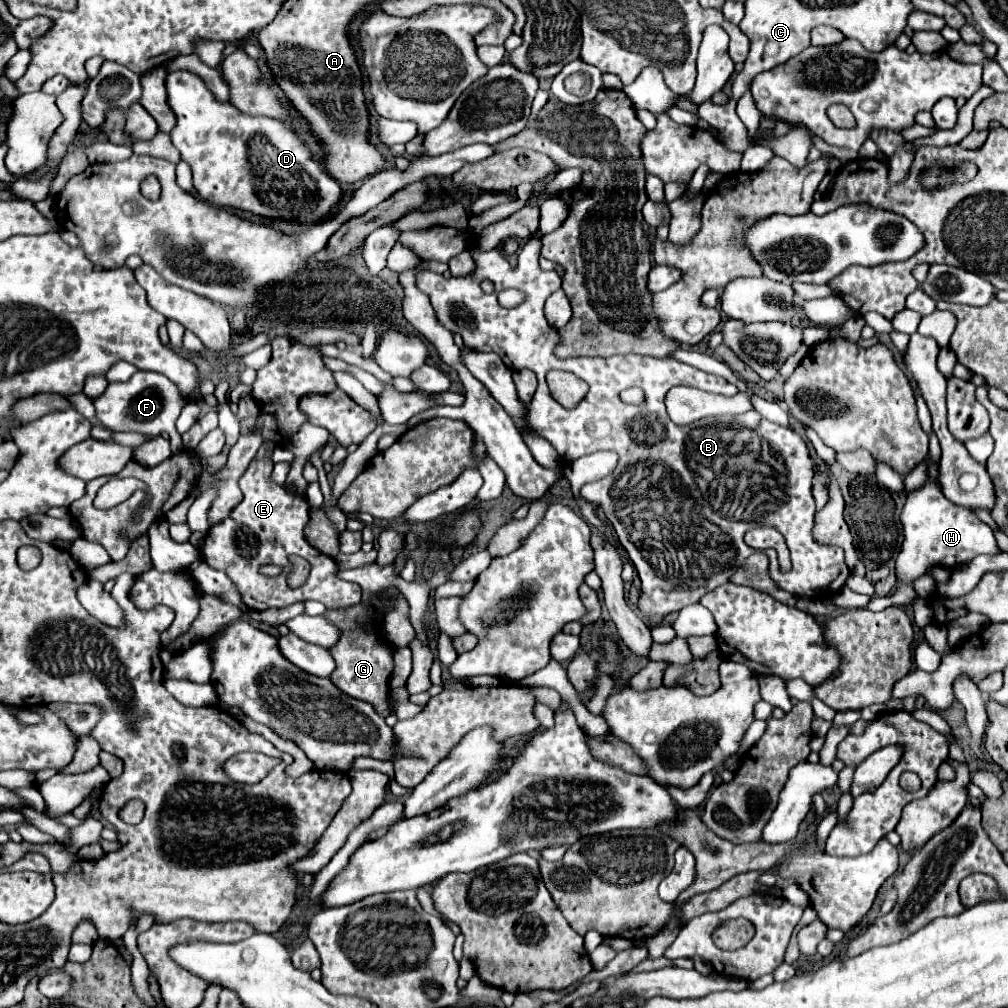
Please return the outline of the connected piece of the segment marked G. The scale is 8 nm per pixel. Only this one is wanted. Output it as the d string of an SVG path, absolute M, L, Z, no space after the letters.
M381 596L379 598L379 606L377 606L377 602L373 602L369 606L355 604L355 606L347 606L347 608L329 608L325 612L325 618L341 630L341 638L331 648L331 656L337 662L333 674L329 676L331 682L341 692L345 692L347 696L353 696L357 700L365 700L365 702L373 704L375 712L379 716L383 716L383 718L391 714L391 704L389 704L389 676L391 676L391 672L395 668L393 646L389 646L389 642L383 642L379 632L369 632L369 630L361 628L359 618L363 616L369 624L377 626L377 614L379 612L385 614L391 608L393 608L393 598L391 596Z

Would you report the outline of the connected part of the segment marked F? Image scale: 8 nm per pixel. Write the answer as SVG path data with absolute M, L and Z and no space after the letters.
M139 370L127 382L109 384L105 394L93 400L93 404L99 422L113 432L141 432L149 438L167 432L171 436L171 442L179 442L179 434L175 434L175 420L179 418L187 400L169 378L157 372Z

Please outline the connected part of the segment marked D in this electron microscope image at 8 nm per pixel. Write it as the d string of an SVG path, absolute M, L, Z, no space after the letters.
M189 70L167 74L169 104L177 116L171 140L193 170L197 194L221 208L247 210L271 218L321 220L341 200L341 186L281 120L245 116L233 104L219 102L205 82Z

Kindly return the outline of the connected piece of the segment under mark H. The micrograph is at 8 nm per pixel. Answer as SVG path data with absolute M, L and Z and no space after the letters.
M927 456L925 474L927 474L925 484L919 486L917 490L907 492L907 504L901 512L901 524L905 534L901 552L897 556L897 578L901 580L901 584L897 584L894 594L883 598L873 596L865 607L872 612L884 610L888 604L899 604L899 606L911 604L917 598L917 594L913 592L913 586L909 584L909 580L921 576L931 566L943 564L943 566L955 568L959 564L971 562L979 554L999 552L993 530L985 522L981 522L975 512L969 512L967 508L961 508L943 496L941 484L939 484L939 462L935 462L931 456Z

